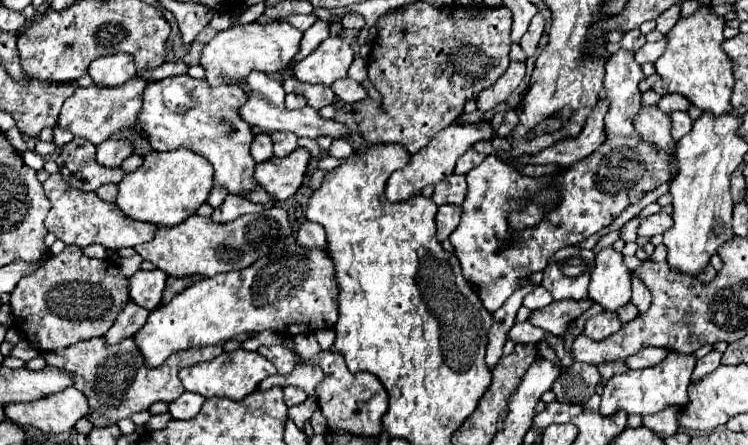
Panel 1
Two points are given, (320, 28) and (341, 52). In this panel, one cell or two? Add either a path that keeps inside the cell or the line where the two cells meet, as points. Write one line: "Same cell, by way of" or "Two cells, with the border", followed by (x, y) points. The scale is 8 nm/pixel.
Two cells, with the border (293, 67), (296, 62), (300, 62), (300, 60), (304, 60), (306, 56), (312, 54), (326, 38), (331, 37)

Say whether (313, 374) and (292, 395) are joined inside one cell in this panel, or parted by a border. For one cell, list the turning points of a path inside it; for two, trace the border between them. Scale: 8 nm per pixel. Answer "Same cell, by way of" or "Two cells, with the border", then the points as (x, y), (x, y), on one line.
Two cells, with the border (283, 389), (287, 388), (288, 386), (297, 386), (298, 388), (304, 390), (304, 392), (308, 394), (309, 397)

